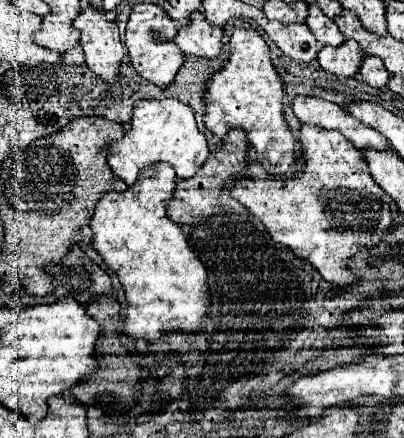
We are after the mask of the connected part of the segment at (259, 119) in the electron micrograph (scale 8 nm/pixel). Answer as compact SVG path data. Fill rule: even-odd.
M237 19L229 39L229 57L225 65L205 81L205 127L217 137L225 137L229 129L243 127L251 147L257 151L257 161L269 175L291 175L297 171L295 139L283 117L283 83L273 69L269 45L257 29L247 21Z

